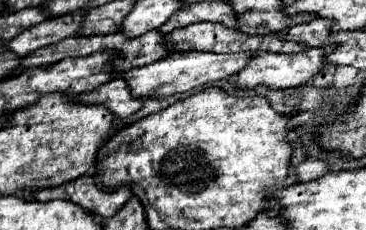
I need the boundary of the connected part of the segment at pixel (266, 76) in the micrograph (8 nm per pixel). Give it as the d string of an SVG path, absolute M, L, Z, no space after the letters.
M319 47L307 49L303 53L271 53L271 51L255 53L251 63L237 73L237 85L239 87L257 87L259 83L263 83L271 89L299 87L299 85L305 85L309 79L313 79L323 69L323 65L327 63L327 55L329 55L329 51L319 49Z

